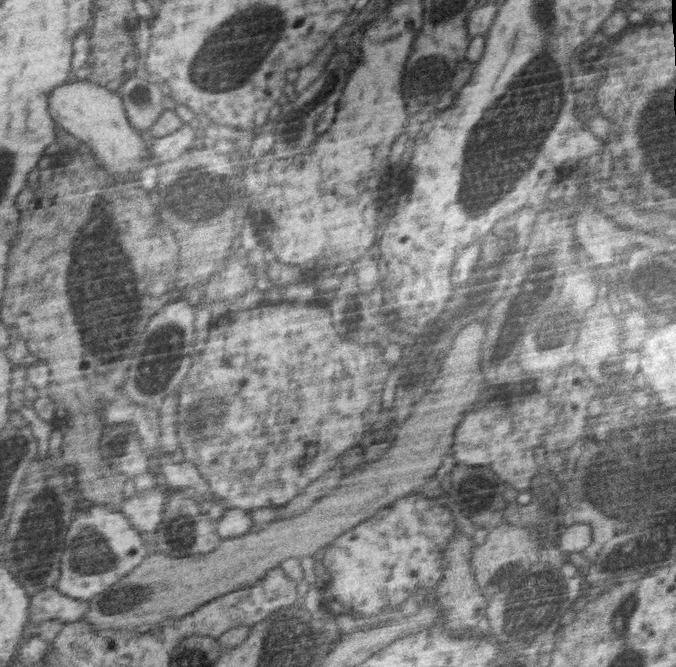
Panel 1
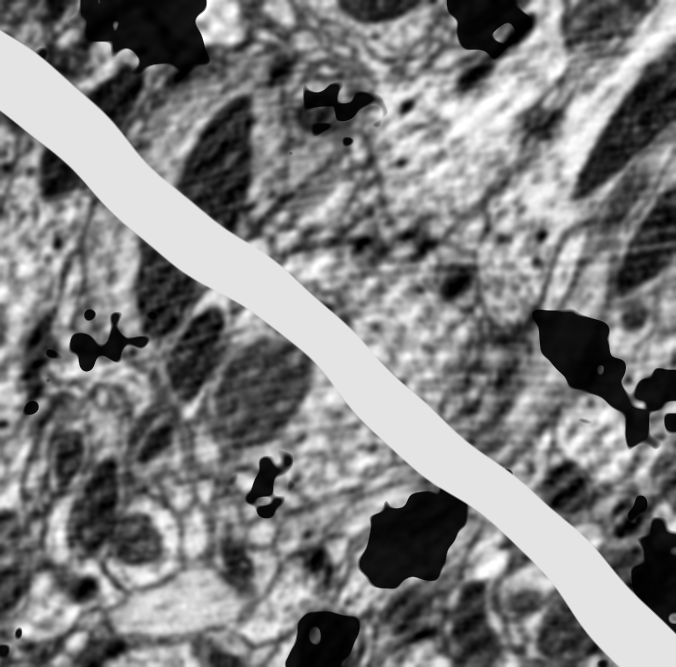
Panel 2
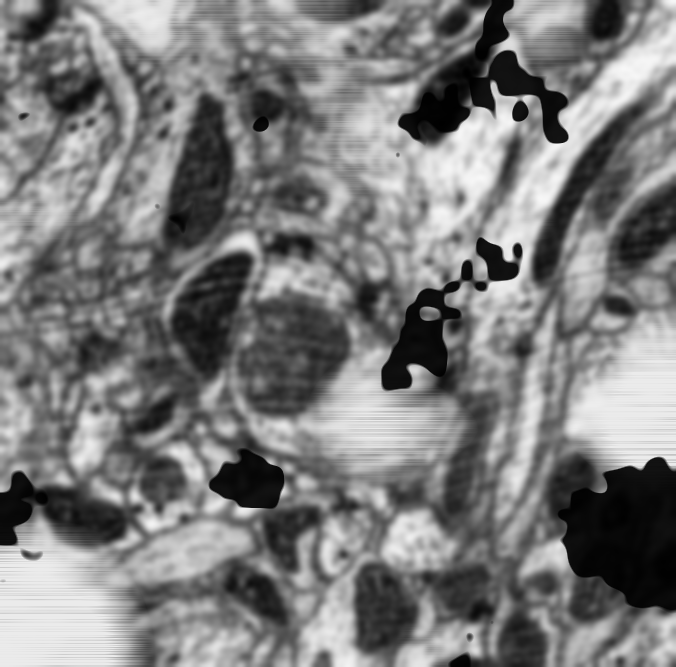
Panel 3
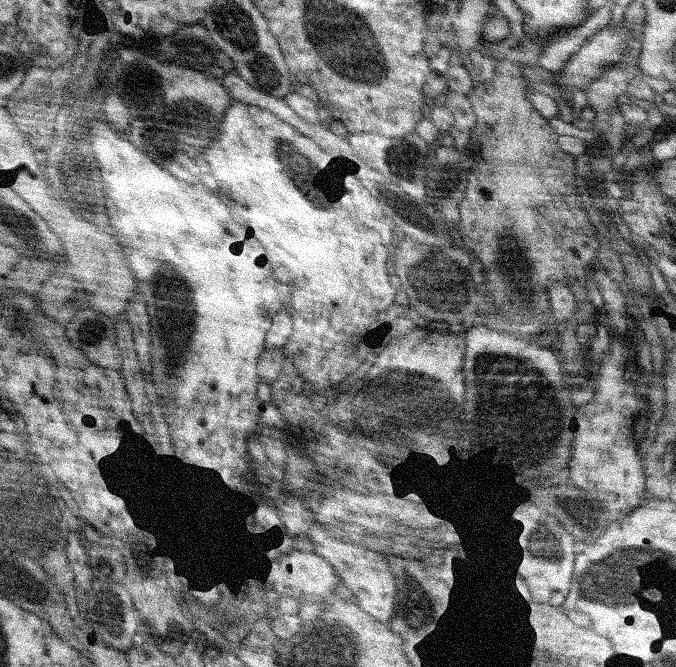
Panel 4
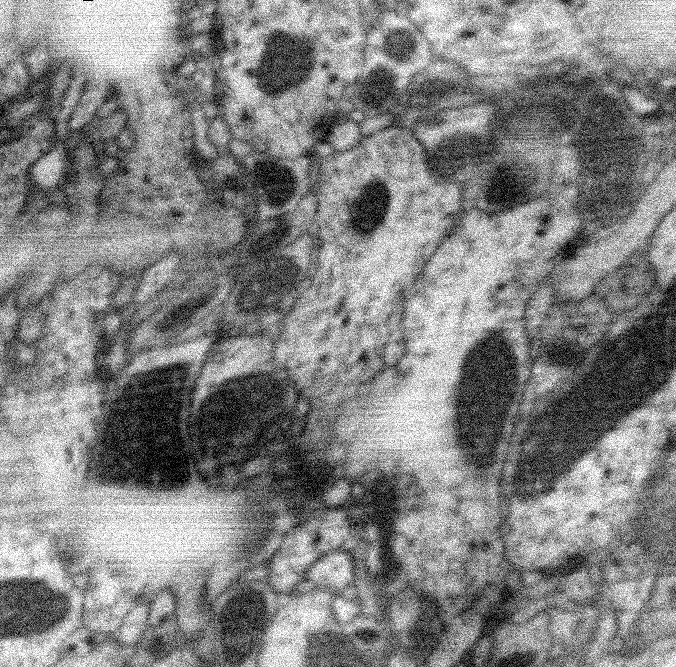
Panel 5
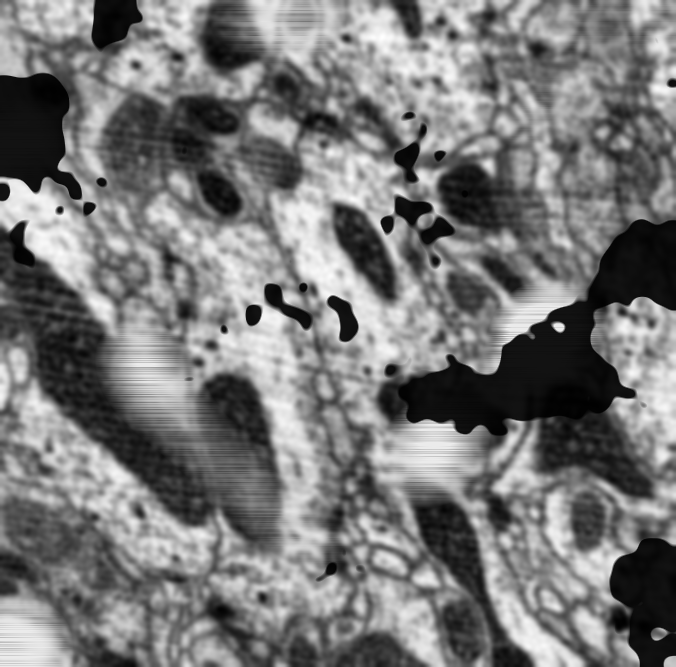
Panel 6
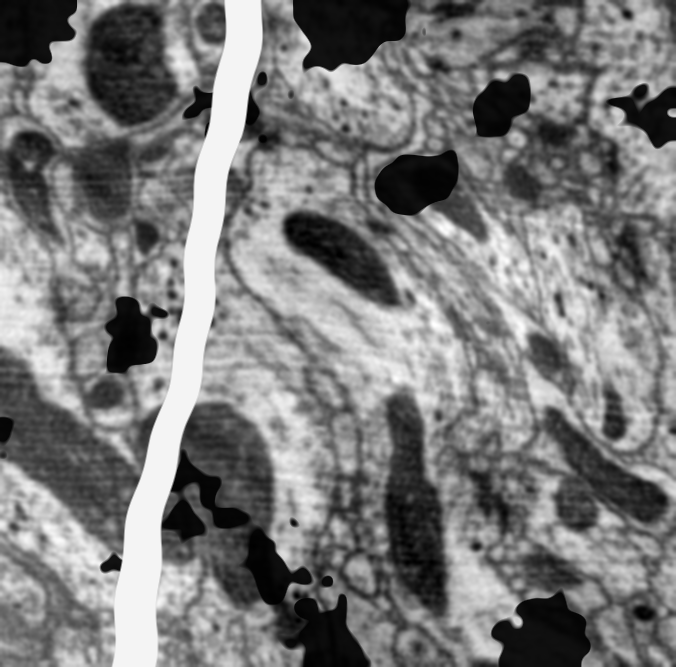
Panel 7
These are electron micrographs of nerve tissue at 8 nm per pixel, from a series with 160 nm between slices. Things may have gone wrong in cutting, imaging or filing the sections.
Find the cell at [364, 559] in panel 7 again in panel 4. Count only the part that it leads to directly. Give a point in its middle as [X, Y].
[305, 577]

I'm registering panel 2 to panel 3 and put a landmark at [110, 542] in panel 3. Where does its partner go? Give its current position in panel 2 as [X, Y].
[85, 594]

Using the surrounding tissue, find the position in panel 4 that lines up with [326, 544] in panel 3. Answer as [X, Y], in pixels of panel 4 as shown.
[398, 610]

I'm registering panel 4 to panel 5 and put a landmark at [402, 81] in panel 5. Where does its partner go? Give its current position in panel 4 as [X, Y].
[239, 51]

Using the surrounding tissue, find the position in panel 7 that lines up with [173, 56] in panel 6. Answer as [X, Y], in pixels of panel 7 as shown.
[70, 94]

